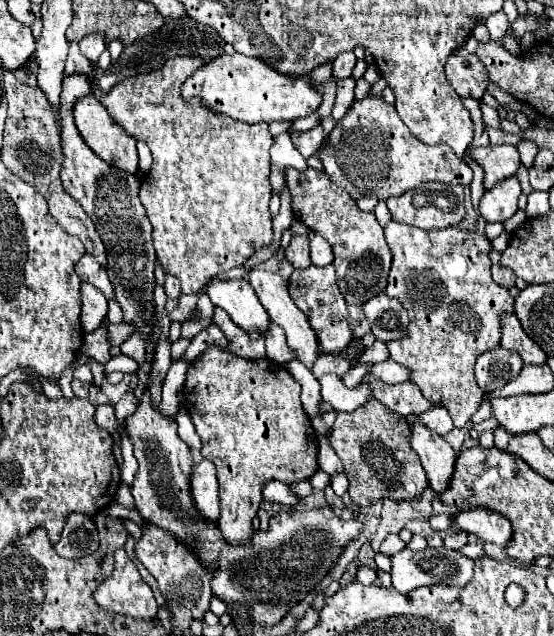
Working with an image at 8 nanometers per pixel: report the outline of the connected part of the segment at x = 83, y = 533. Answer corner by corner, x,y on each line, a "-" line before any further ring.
85,513
67,515
61,539
55,543
55,551
61,557
79,559
91,555
91,551
95,551
97,547
99,547
99,537
93,519

